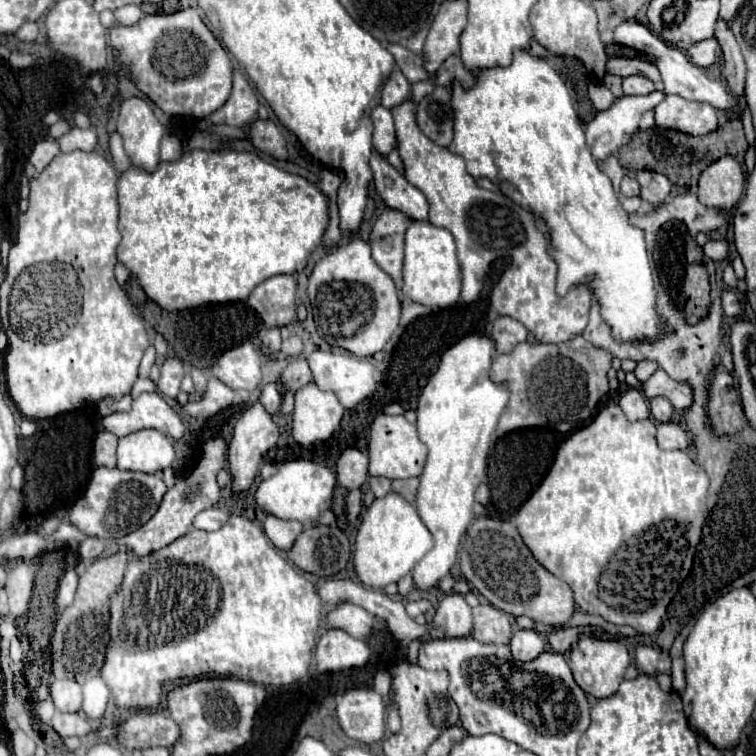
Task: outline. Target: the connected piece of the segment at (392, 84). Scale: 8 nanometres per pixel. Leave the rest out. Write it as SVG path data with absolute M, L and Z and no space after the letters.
M394 69L394 73L390 75L388 83L382 89L382 107L386 109L394 109L398 105L402 105L404 101L412 99L412 85L408 83L408 79L400 73L400 69Z

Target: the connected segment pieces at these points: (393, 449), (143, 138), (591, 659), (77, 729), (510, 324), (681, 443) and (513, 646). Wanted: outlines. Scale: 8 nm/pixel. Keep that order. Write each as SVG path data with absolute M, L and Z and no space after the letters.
M378 415L370 429L368 439L370 475L384 475L388 479L418 477L426 463L426 445L418 439L416 425L408 423L402 415Z
M128 97L122 101L118 133L124 139L124 147L132 165L138 165L146 171L154 171L160 161L160 141L166 129L156 119L146 99Z
M580 637L578 645L570 651L570 661L568 661L576 683L582 687L586 695L592 695L596 699L606 699L612 697L618 691L620 681L624 679L626 667L630 665L630 655L624 643L620 641L600 641L596 637Z
M56 713L52 717L52 729L64 739L64 737L82 737L92 731L90 721L84 717L84 713Z
M498 317L492 323L490 335L492 335L494 343L496 343L498 353L510 353L518 343L526 341L528 331L520 321L516 321L512 317Z
M658 423L658 445L662 449L688 449L690 435L678 423Z
M518 629L508 645L514 661L534 661L534 657L538 657L544 651L544 641L536 631Z

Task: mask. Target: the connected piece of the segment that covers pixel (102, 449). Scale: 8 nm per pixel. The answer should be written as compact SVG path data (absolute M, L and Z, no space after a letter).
M108 431L98 433L94 443L94 463L104 467L116 467L116 447L118 447L116 435Z

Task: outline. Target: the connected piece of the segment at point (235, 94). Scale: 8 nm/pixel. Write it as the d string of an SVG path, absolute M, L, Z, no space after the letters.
M236 71L234 73L234 87L232 87L232 93L230 93L228 101L218 111L214 111L208 117L208 121L210 123L224 123L224 125L242 127L242 125L252 123L256 119L256 113L258 113L256 93L250 87L244 73Z

